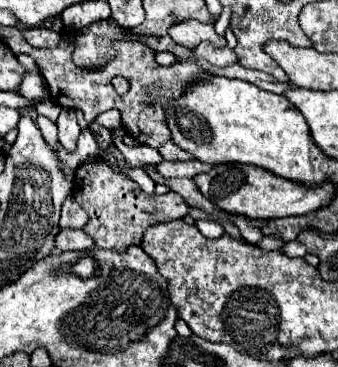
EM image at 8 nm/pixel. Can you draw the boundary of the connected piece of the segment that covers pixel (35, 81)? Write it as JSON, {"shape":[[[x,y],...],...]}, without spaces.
{"shape":[[[23,54],[23,56],[17,56],[17,60],[21,62],[21,66],[25,68],[25,74],[23,74],[23,80],[17,88],[17,92],[27,98],[27,100],[47,100],[49,98],[49,92],[47,92],[47,84],[43,80],[43,76],[39,74],[37,70],[37,64],[35,60],[31,60],[31,56]]]}

